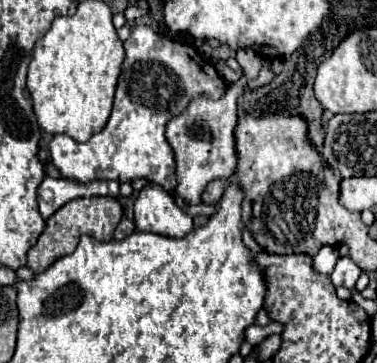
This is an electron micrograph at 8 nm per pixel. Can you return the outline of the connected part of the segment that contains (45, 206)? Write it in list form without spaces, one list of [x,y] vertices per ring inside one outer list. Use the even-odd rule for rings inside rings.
[[[46,177],[46,181],[42,181],[42,185],[38,187],[40,215],[48,219],[58,211],[58,207],[80,197],[94,197],[94,195],[118,197],[118,187],[120,187],[118,181],[78,183],[78,181],[66,181],[66,179],[58,181],[58,179]]]

